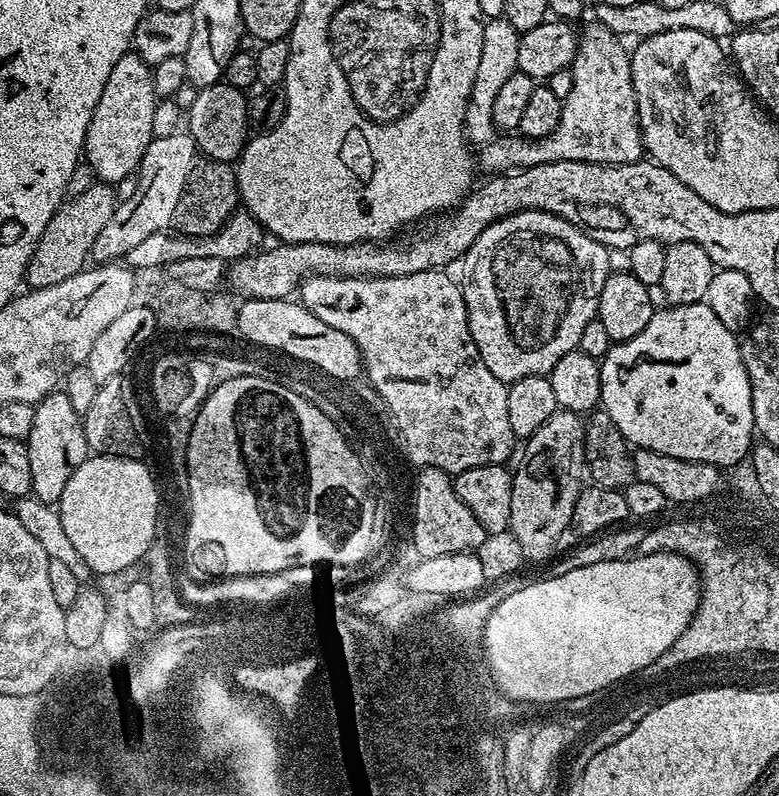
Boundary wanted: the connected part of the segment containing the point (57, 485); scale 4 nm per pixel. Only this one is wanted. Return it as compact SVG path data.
M62 390L49 392L34 407L34 426L27 438L30 458L31 495L53 506L59 505L62 490L70 482L70 474L87 460L90 449L84 433L82 414L70 404L70 398Z

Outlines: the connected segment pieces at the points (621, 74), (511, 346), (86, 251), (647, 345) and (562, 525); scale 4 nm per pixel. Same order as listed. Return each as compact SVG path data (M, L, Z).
M589 22L584 33L579 33L576 55L570 65L573 85L570 94L560 105L558 126L550 134L537 140L527 139L519 134L500 134L489 144L478 148L478 168L484 174L508 174L513 170L533 168L550 162L586 162L587 164L634 164L645 155L644 139L640 133L638 110L634 98L632 81L632 57L629 49L623 48L621 37L615 36L606 26Z
M538 210L519 212L502 218L490 226L486 226L486 230L482 230L482 234L478 234L478 238L474 238L474 242L464 253L462 263L459 265L461 268L458 283L466 302L470 334L478 346L478 354L482 354L482 362L486 362L486 366L490 369L490 374L494 374L494 378L498 378L503 384L510 385L518 378L547 376L554 370L554 366L558 366L558 358L562 358L562 354L570 354L579 349L582 330L585 328L586 322L597 319L600 310L602 286L610 271L608 256L610 256L609 249L605 248L603 244L599 244L594 238L587 236L578 226L566 222L560 216Z
M103 182L92 184L90 190L83 194L67 197L50 218L46 230L42 230L42 238L38 238L34 254L30 254L30 262L24 272L27 287L34 289L58 286L58 282L66 282L66 278L84 271L94 242L98 234L102 234L102 226L110 222L116 206L115 187Z
M706 302L690 305L664 306L664 309L653 311L650 322L646 322L646 330L634 334L634 338L613 343L604 359L600 361L600 404L613 419L621 434L629 445L637 449L654 451L662 455L672 455L679 460L696 460L699 463L708 463L715 466L722 464L736 464L740 459L747 457L754 447L754 433L757 431L754 420L754 411L751 405L751 382L747 368L743 364L740 353L741 341L737 333L731 332L722 324L721 319Z
M557 410L523 444L520 465L512 472L508 532L516 540L525 561L547 561L560 535L569 531L574 506L582 491L580 479L586 476L584 420L577 413Z

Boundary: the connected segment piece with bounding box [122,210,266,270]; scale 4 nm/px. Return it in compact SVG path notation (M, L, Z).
M237 210L228 217L228 221L216 232L208 236L186 236L176 230L155 232L150 238L145 238L122 257L127 267L135 270L140 267L158 267L167 269L169 264L180 262L186 258L218 258L225 262L240 260L243 256L251 256L261 247L260 239L265 239L266 233L260 223L247 210Z

